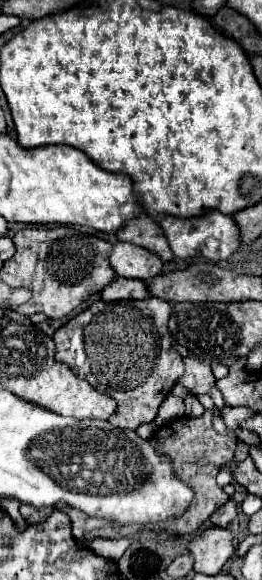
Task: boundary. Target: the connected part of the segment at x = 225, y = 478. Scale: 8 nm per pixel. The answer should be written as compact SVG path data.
M233 458L232 461L221 467L218 475L216 476L216 481L220 487L224 487L227 484L231 483L232 469L238 464L238 460Z

